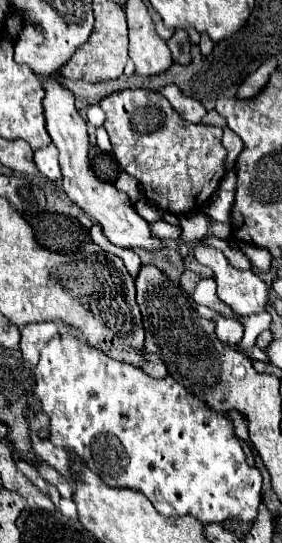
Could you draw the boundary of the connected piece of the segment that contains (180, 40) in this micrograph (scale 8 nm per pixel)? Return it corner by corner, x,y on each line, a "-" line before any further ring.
176,29
174,35
166,41
170,51
172,51
172,59
180,65
188,65
192,61
192,55
190,55
190,39
188,39
188,33
184,29

